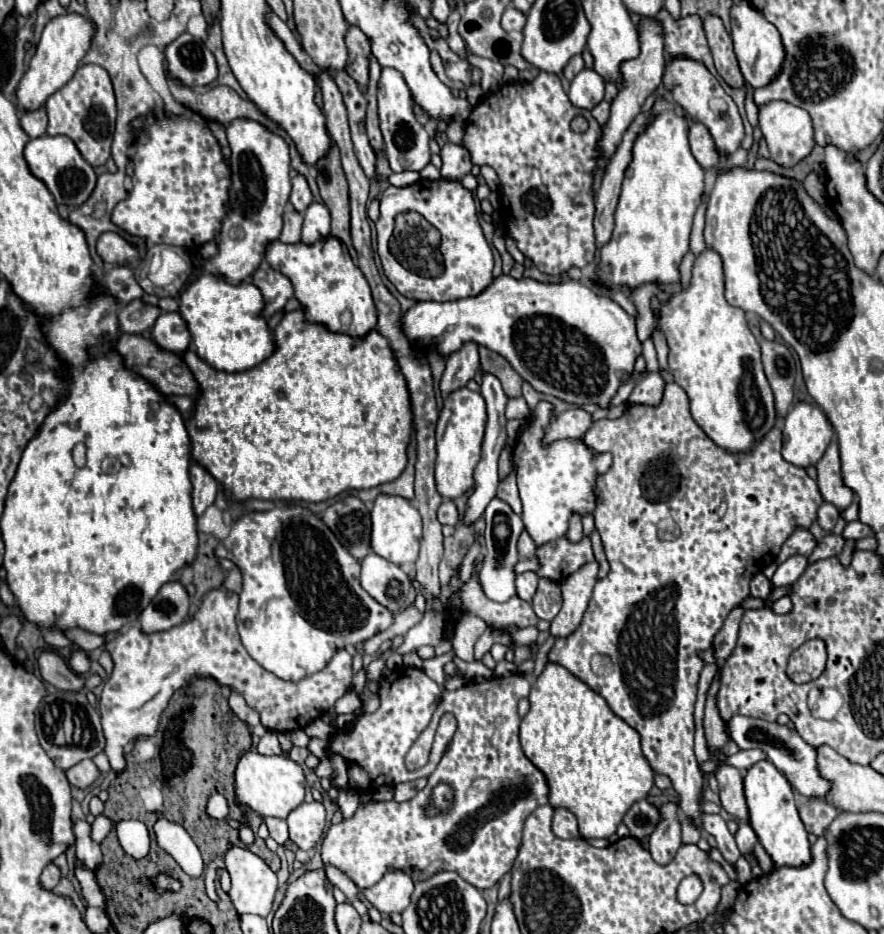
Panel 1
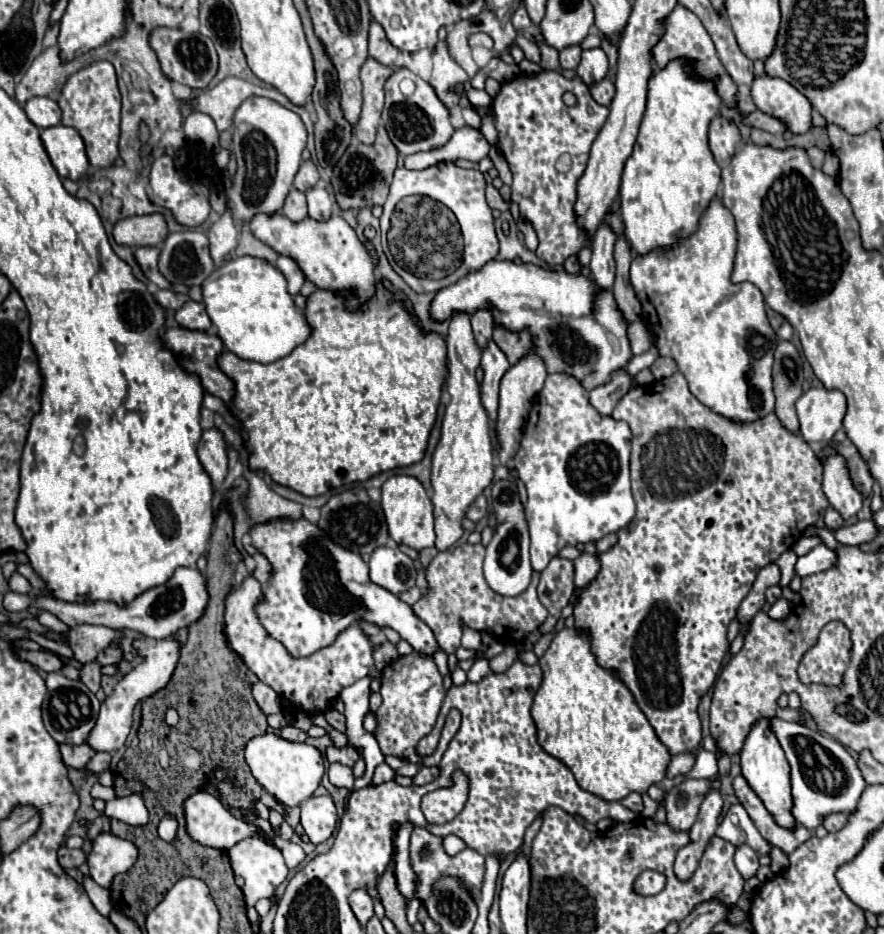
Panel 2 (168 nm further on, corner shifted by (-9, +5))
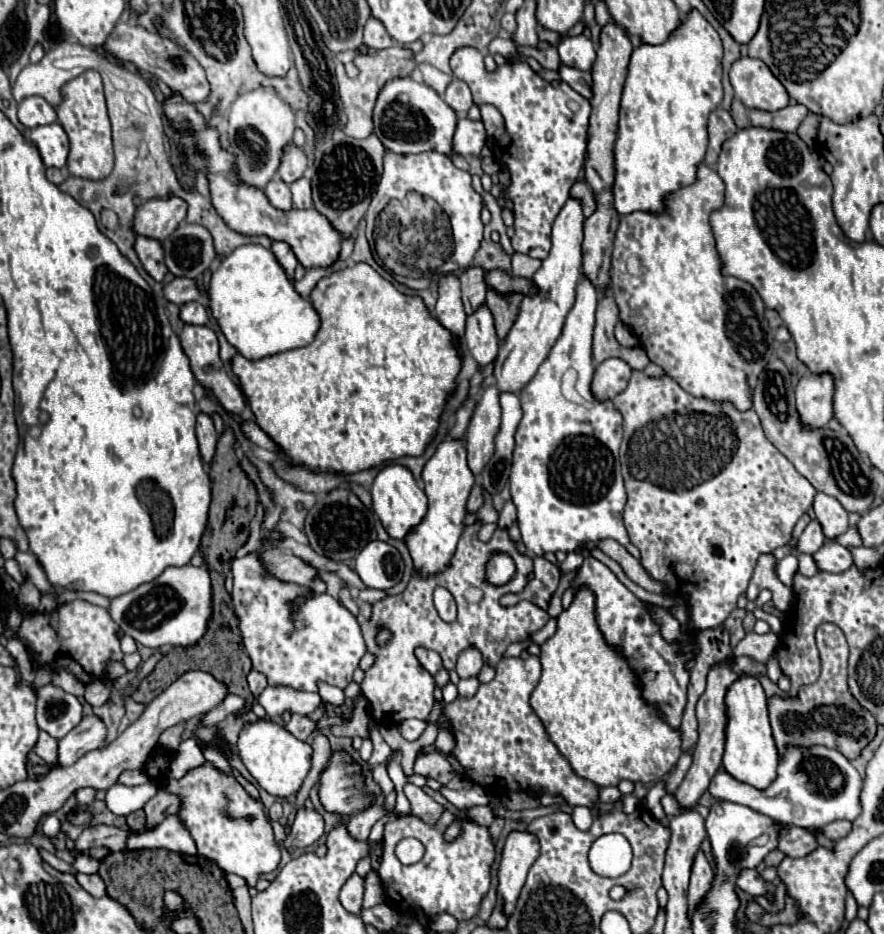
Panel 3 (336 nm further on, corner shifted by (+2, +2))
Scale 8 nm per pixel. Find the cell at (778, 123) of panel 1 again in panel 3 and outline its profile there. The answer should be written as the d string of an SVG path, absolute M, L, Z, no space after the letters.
M741 57L733 63L729 77L735 89L735 97L743 101L747 109L779 111L789 105L785 87L773 77L763 61Z

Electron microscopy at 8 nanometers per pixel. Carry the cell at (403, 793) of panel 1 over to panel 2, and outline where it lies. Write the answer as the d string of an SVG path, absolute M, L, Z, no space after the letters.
M424 766L424 768L414 776L414 784L420 784L420 786L422 786L422 784L426 784L426 782L432 782L438 774L440 774L440 768L438 768L438 766L432 766L432 768L426 768L426 766Z

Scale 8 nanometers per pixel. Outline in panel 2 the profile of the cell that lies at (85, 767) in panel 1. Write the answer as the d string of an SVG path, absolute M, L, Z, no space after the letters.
M58 744L60 746L60 754L62 754L62 760L66 766L72 766L72 768L86 768L88 760L96 754L88 744L80 744L80 746L74 746L74 744Z

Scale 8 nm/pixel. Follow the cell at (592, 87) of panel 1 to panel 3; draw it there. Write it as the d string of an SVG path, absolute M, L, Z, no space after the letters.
M585 35L565 37L557 49L559 49L563 65L575 67L581 71L591 71L595 61L595 47Z

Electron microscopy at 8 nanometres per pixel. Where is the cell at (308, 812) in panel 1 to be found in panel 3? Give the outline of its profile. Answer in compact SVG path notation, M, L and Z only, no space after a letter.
M297 809L297 817L287 835L291 849L305 849L323 835L323 817L315 809Z

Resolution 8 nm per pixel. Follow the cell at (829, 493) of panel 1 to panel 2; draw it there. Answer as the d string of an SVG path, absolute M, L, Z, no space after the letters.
M834 454L824 462L824 484L822 490L830 506L844 518L850 520L862 508L862 494L852 486L844 458Z

